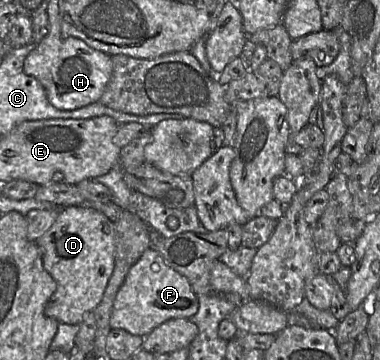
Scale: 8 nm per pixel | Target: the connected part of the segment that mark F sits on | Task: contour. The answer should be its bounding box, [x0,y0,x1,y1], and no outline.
[110,247,198,337]

